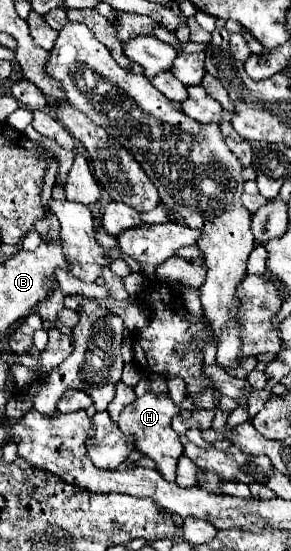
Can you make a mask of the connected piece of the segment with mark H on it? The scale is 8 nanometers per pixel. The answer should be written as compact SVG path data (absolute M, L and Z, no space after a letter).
M146 391L142 397L136 397L136 401L130 403L118 419L118 427L124 433L136 435L138 451L142 451L146 457L156 461L156 465L160 467L160 473L166 481L176 479L176 463L178 463L178 457L184 453L184 445L180 443L178 433L170 427L170 421L174 415L178 415L178 407L172 403L168 393Z

